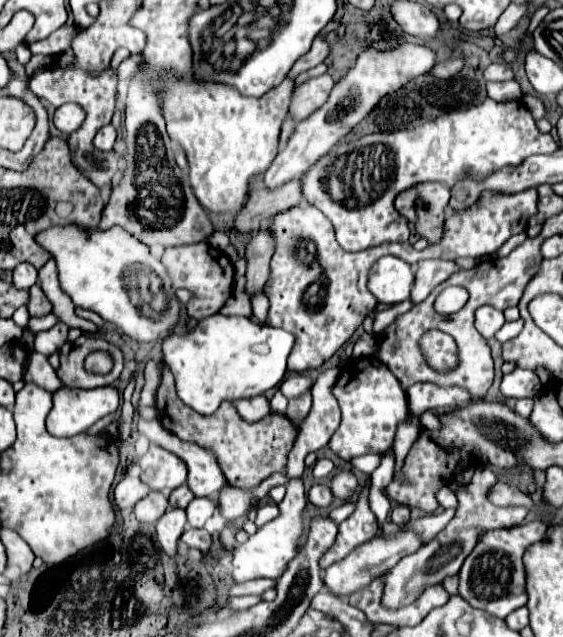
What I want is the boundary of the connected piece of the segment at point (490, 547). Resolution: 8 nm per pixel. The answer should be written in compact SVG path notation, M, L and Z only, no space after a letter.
M540 520L526 522L514 528L490 530L482 534L480 542L472 550L472 554L464 560L460 568L460 596L474 608L486 610L492 616L506 618L510 612L526 604L526 572L522 564L522 554L526 548L546 534L546 524Z

